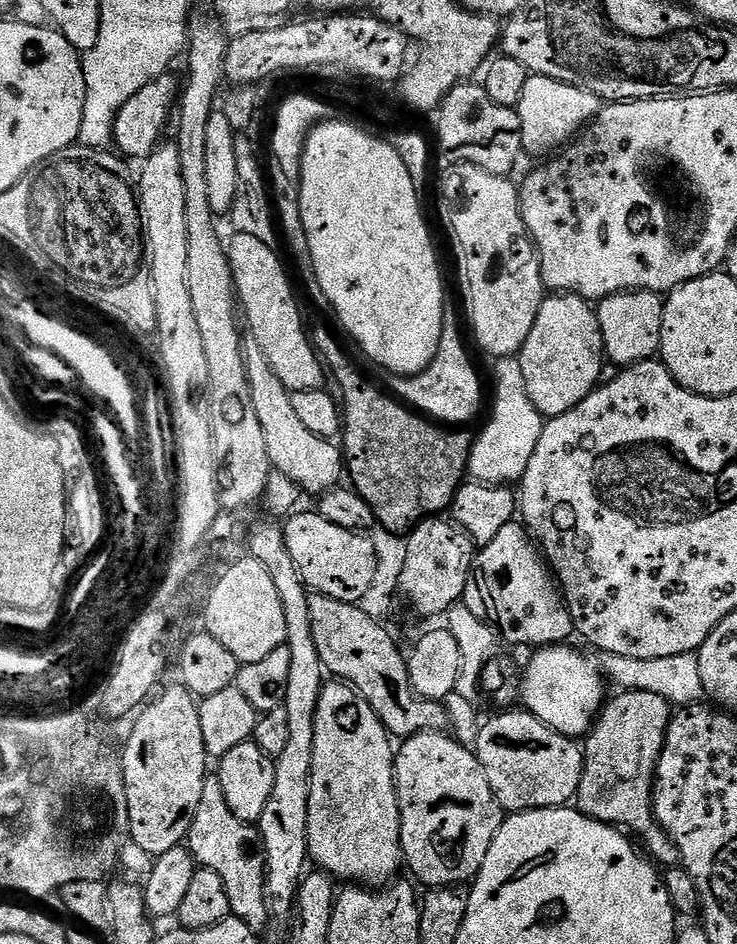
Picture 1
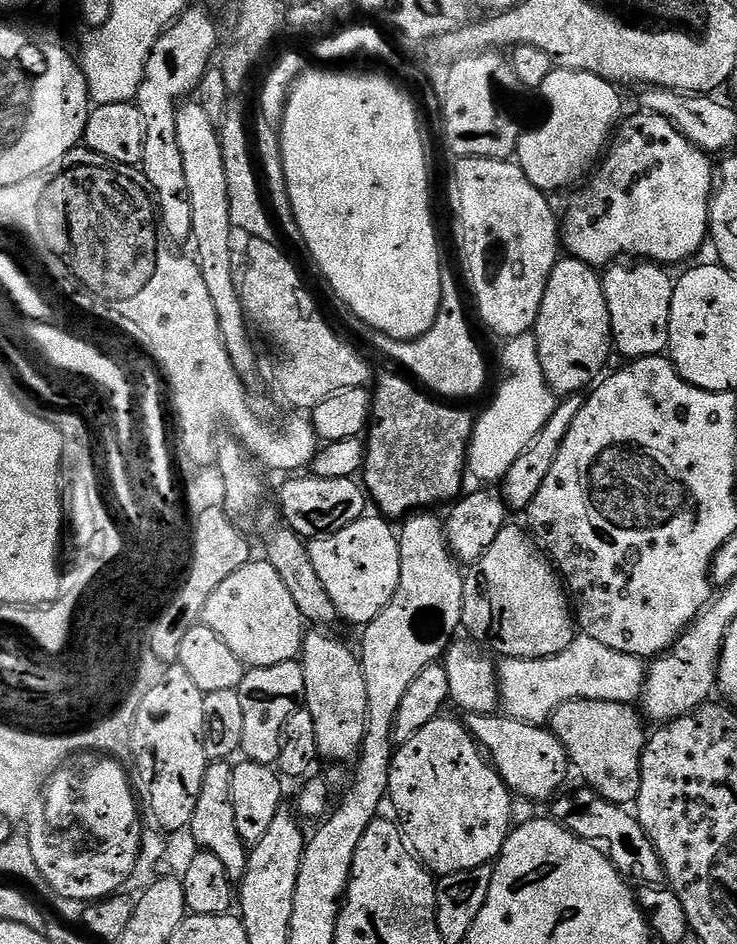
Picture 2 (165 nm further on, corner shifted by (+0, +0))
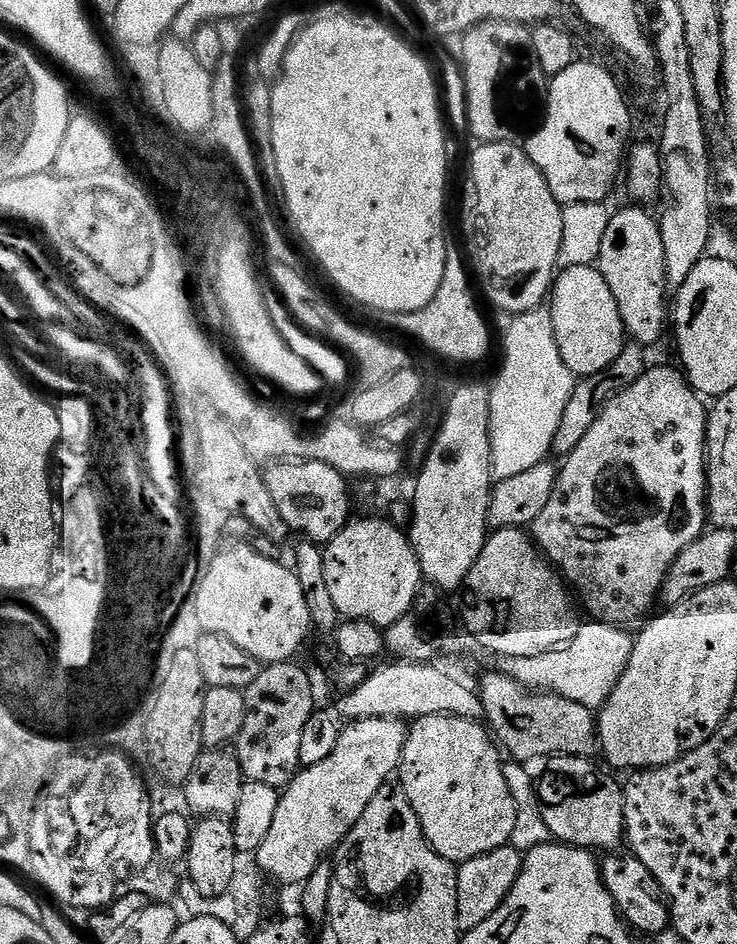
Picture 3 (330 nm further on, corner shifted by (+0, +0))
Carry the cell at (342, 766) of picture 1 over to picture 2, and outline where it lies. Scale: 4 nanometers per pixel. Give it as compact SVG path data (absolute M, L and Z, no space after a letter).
M312 630L304 637L302 663L306 678L304 704L314 718L314 730L318 734L318 750L328 760L348 760L359 753L364 742L364 727L368 724L366 702L366 678L360 665L360 657L352 652L328 630Z

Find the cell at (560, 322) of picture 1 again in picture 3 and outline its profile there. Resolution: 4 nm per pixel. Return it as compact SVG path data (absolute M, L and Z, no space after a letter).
M587 264L564 268L550 289L550 311L558 354L573 376L583 378L598 374L622 354L626 343L622 314L618 314L618 302L614 302L614 294L610 294L610 286L606 286L599 267Z

